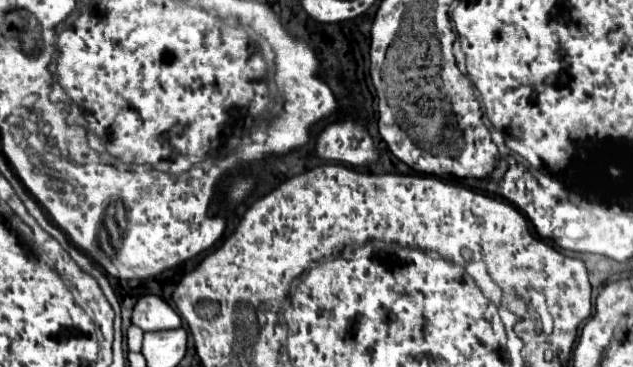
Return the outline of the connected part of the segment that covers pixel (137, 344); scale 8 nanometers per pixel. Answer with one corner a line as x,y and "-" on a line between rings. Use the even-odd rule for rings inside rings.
131,325
127,329
127,347
129,347
129,351
141,351
141,341
143,341
143,331
137,329
135,325

